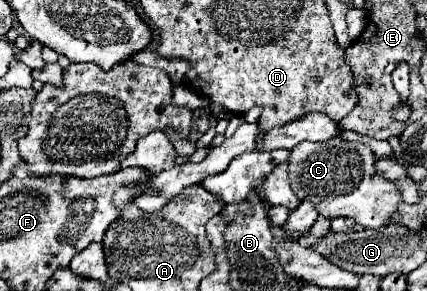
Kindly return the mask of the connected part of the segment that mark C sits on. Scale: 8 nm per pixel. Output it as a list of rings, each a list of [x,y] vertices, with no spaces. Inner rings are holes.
[[[331,138],[327,142],[301,142],[289,156],[291,188],[299,200],[315,204],[319,216],[331,220],[337,216],[353,218],[363,228],[381,228],[401,204],[395,184],[375,172],[375,154],[369,146]]]

